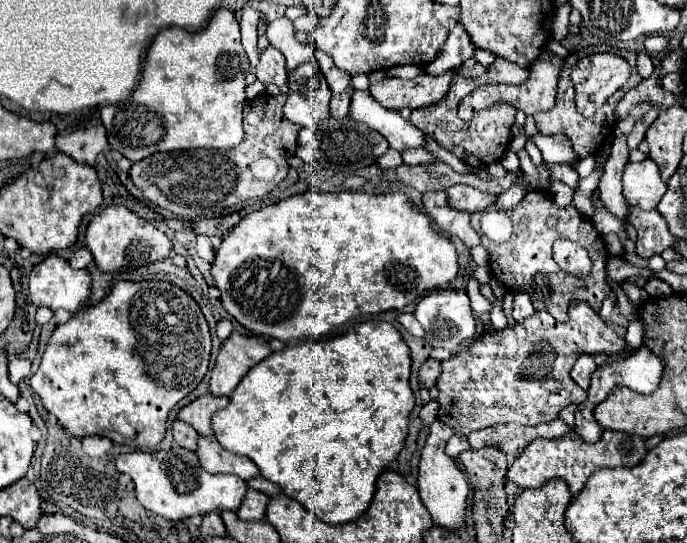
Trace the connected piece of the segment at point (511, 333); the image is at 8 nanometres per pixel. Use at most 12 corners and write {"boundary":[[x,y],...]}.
{"boundary":[[587,304],[487,332],[441,362],[457,434],[583,402],[579,354],[635,354]]}

